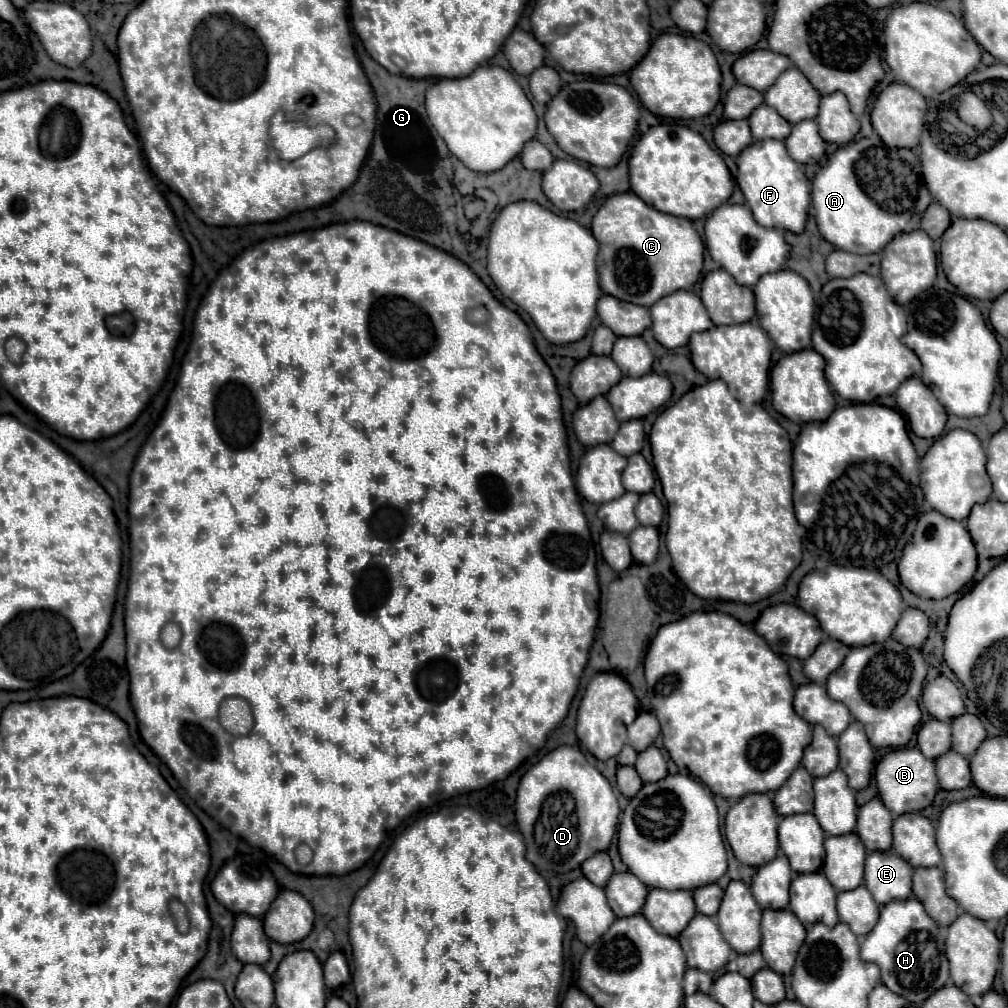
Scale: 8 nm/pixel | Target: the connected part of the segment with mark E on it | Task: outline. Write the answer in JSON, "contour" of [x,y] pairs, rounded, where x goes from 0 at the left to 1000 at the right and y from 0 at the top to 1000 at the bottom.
{"contour":[[[887,843],[865,845],[859,851],[857,879],[863,883],[867,893],[877,899],[885,891],[901,891],[905,885],[907,861],[897,855]]]}

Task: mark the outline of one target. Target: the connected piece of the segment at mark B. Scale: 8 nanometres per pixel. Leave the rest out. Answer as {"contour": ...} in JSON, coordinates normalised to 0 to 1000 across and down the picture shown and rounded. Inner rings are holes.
{"contour":[[[891,742],[891,744],[881,746],[869,758],[867,772],[869,772],[871,788],[877,796],[877,800],[881,800],[881,804],[887,806],[889,810],[899,808],[899,806],[911,806],[919,800],[923,800],[927,794],[927,788],[931,784],[927,756],[921,756],[921,752],[917,752],[917,748],[913,748],[913,744],[909,744],[909,742]]]}

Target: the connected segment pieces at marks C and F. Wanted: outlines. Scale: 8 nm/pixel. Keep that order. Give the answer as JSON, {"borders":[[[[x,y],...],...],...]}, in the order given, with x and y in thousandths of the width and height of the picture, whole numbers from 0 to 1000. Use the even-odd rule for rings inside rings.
{"borders":[[[[629,190],[605,194],[587,218],[587,232],[595,242],[591,256],[595,286],[615,298],[647,304],[667,288],[683,288],[690,282],[698,260],[698,240],[683,216],[655,212]]],[[[752,139],[740,145],[732,157],[730,181],[746,208],[748,218],[758,226],[778,226],[796,230],[804,204],[804,183],[798,175],[798,165],[784,157],[776,139]]]]}

